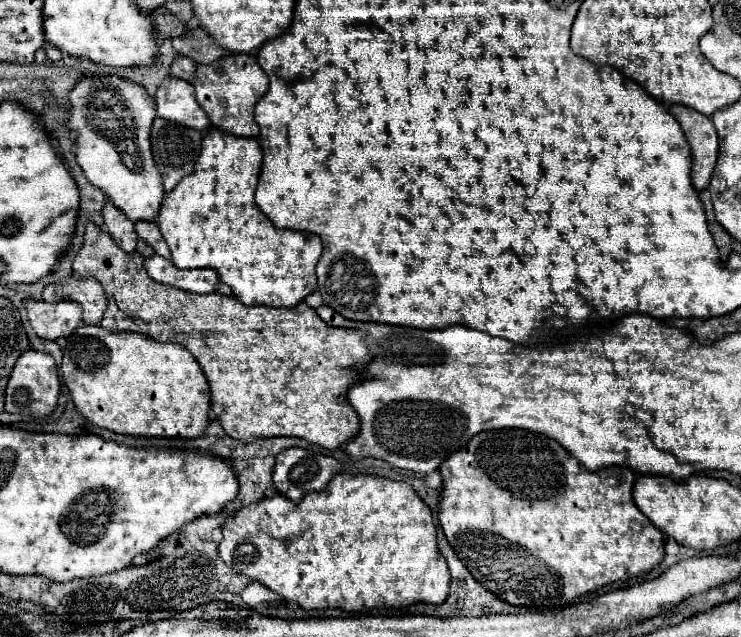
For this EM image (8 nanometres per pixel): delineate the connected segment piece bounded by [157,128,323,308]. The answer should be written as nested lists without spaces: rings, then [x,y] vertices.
[[[219,128],[207,130],[203,138],[203,150],[195,164],[195,170],[185,176],[175,190],[165,194],[157,226],[171,248],[171,260],[181,270],[211,268],[219,274],[219,280],[227,284],[235,298],[247,306],[271,306],[271,308],[295,308],[309,294],[317,290],[315,266],[321,258],[323,244],[317,234],[277,230],[271,220],[255,204],[255,188],[261,172],[261,146],[255,138],[239,138]]]

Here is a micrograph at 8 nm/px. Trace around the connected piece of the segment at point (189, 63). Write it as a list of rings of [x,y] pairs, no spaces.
[[[177,56],[177,60],[175,60],[175,62],[173,62],[173,66],[171,66],[171,76],[191,82],[191,80],[193,80],[193,76],[195,76],[195,66],[197,66],[197,64],[195,64],[191,58]]]

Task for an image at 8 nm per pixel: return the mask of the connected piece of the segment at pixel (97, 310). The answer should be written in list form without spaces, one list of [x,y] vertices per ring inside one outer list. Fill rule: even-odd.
[[[95,278],[87,280],[67,280],[67,300],[79,302],[83,308],[83,322],[97,326],[107,308],[107,298],[103,286]]]

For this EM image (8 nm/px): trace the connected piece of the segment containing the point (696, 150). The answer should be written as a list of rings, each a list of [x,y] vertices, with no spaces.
[[[671,106],[669,110],[675,120],[681,124],[687,142],[691,146],[693,154],[693,186],[695,190],[705,190],[709,186],[717,156],[715,150],[719,150],[717,144],[717,132],[711,124],[711,118],[703,116],[697,110],[691,110],[687,106]]]

